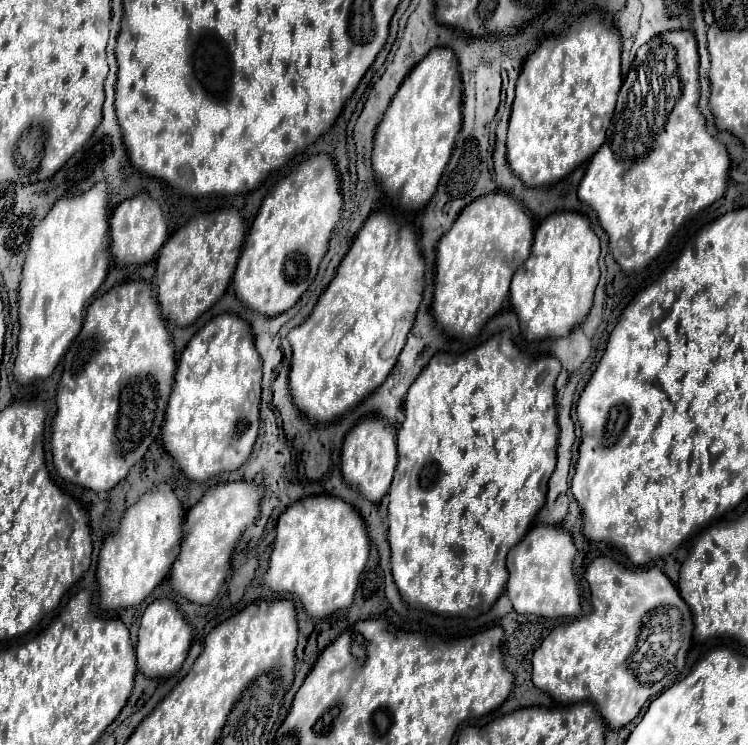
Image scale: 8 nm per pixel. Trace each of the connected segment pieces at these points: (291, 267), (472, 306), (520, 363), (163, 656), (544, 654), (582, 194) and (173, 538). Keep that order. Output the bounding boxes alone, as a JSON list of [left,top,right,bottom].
[[233,154,343,316],[431,192,533,337],[387,332,561,616],[137,598,191,678],[533,556,693,728],[579,30,729,274],[97,484,185,610]]

